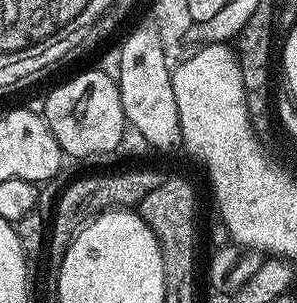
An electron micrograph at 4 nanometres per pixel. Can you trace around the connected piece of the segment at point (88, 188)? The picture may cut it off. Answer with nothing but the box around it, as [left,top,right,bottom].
[48,171,160,264]

